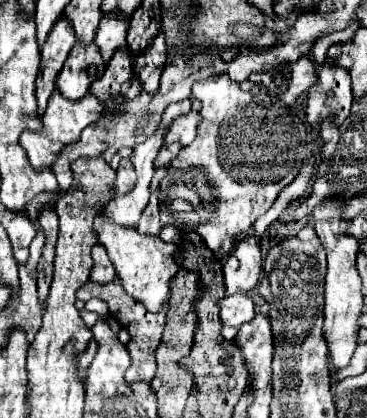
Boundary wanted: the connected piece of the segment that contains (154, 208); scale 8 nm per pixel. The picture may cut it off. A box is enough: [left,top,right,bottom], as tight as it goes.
[137,193,161,237]

